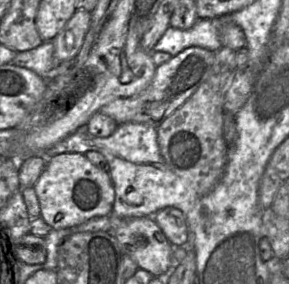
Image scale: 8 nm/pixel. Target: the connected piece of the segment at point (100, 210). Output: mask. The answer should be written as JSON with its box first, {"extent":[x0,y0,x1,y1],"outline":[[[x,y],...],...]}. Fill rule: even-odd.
{"extent":[33,153,115,230],"outline":[[[61,153],[46,159],[33,188],[39,201],[40,217],[51,229],[56,230],[77,226],[93,217],[109,215],[115,201],[115,189],[109,173],[94,165],[82,153]]]}

